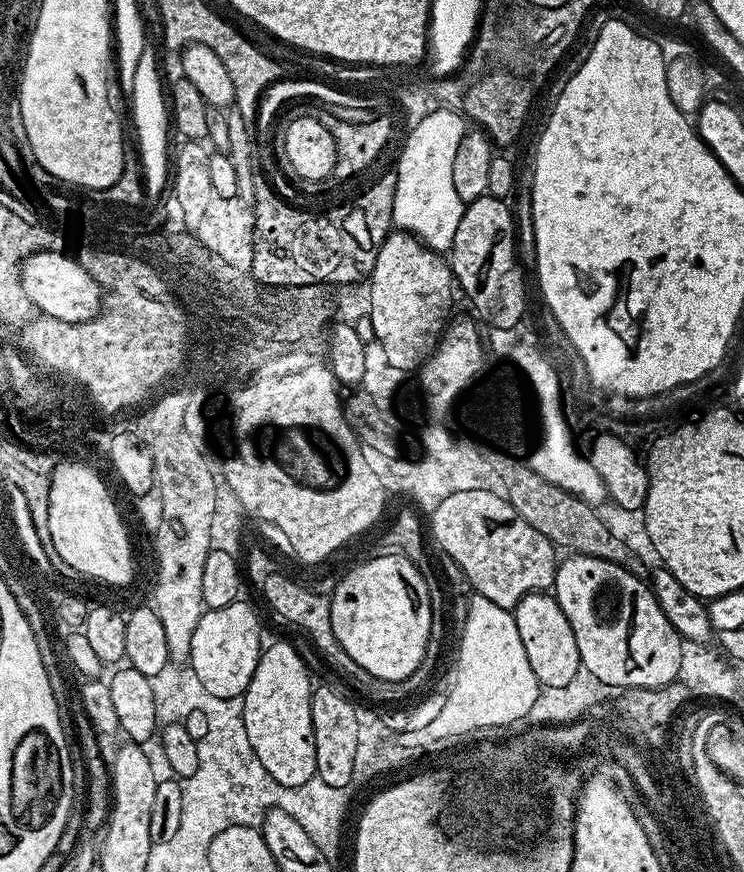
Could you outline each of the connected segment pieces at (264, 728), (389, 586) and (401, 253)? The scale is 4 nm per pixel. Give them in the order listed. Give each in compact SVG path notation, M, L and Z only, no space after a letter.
M272 644L263 649L260 661L254 670L254 678L250 678L250 686L244 691L244 721L246 722L246 738L250 738L250 746L254 746L254 754L258 754L258 762L266 766L266 774L274 778L282 786L302 787L310 782L316 774L314 762L314 726L310 718L310 702L314 681L308 677L308 668L302 657L296 653L292 644Z
M401 554L376 556L348 572L330 592L334 638L370 674L380 680L405 680L422 662L431 632L431 602L422 574Z
M394 230L379 248L368 283L372 290L369 316L384 358L403 372L419 369L434 353L445 327L443 319L456 290L451 265L439 253L426 249L416 237Z

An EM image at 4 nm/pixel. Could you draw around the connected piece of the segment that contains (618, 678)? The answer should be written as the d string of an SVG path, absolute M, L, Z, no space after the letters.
M581 554L564 557L556 570L554 595L574 630L583 671L615 690L673 683L679 674L681 637L659 608L651 587L614 562Z

